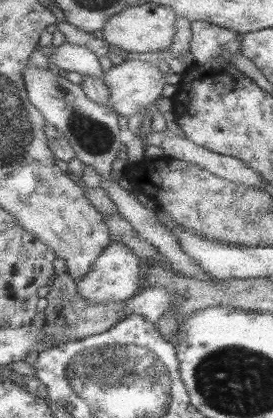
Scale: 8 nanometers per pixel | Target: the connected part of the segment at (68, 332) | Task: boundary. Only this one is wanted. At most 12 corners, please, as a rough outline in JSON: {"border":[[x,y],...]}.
{"border":[[57,276],[46,296],[50,346],[116,326],[126,301],[96,303]]}

